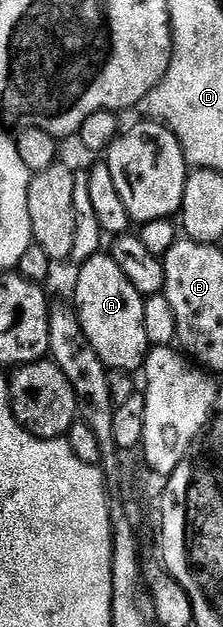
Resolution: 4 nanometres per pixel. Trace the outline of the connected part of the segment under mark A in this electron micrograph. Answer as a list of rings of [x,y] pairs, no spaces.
[[[98,253],[92,255],[85,263],[80,264],[77,275],[77,299],[75,298],[75,306],[77,308],[77,316],[83,325],[83,333],[87,333],[87,341],[91,341],[91,345],[95,349],[95,353],[99,353],[99,357],[104,361],[106,367],[115,371],[127,371],[137,373],[145,366],[145,356],[148,354],[151,344],[147,341],[147,329],[143,329],[143,305],[146,296],[139,293],[139,289],[135,289],[135,285],[131,285],[131,281],[127,281],[127,276],[123,274],[123,269],[119,269],[119,265],[115,265],[112,254]]]

